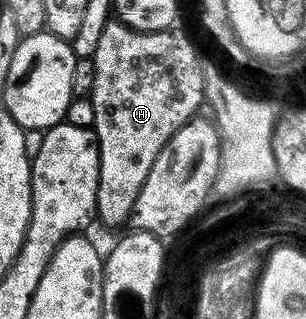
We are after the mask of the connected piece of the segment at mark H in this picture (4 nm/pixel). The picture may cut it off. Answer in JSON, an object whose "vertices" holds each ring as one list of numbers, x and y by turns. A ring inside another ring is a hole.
{"vertices":[[111,21,104,25,104,33,100,33,100,41,96,41,96,49,92,56,96,69,96,81,88,96,94,110,94,135,98,138,100,153,100,181,96,185,97,222,106,227,122,227,131,222,136,205,136,197,140,197,140,189,144,189,144,181,148,181,148,169,152,169,152,161,160,157,160,149,168,145,172,133,183,127,187,121,195,118,204,107,205,81,202,72,203,56,198,56,194,43,178,29,168,31,132,31,128,25]]}

